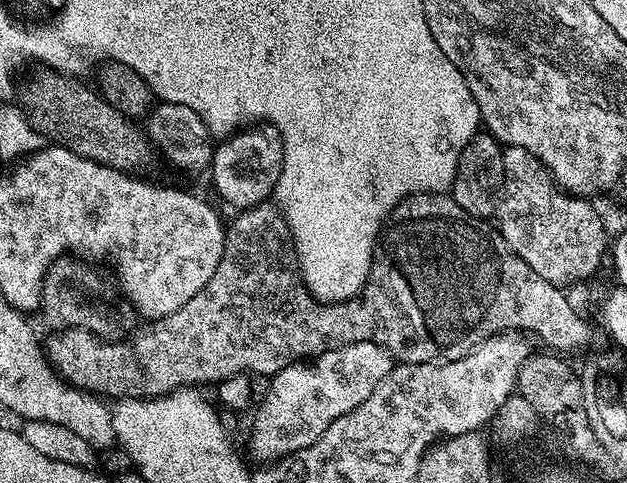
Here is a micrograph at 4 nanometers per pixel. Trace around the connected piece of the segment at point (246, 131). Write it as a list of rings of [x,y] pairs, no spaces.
[[[257,122],[233,132],[215,145],[210,165],[212,184],[232,210],[253,208],[255,204],[265,203],[275,193],[284,161],[280,132],[272,124]]]

